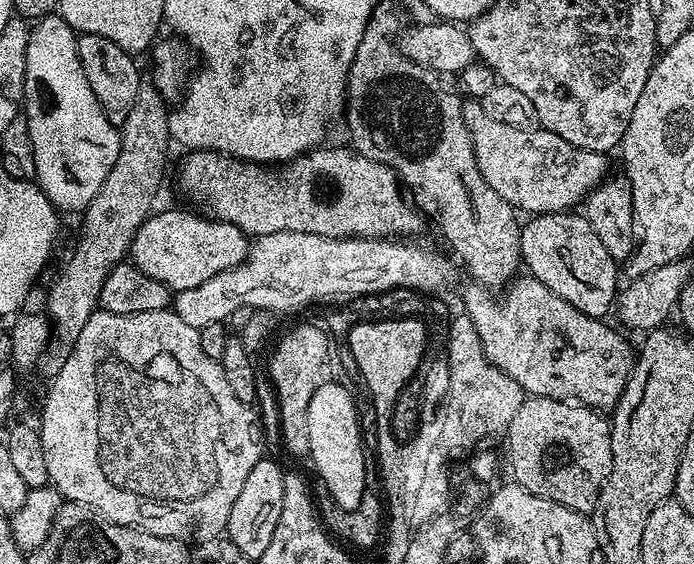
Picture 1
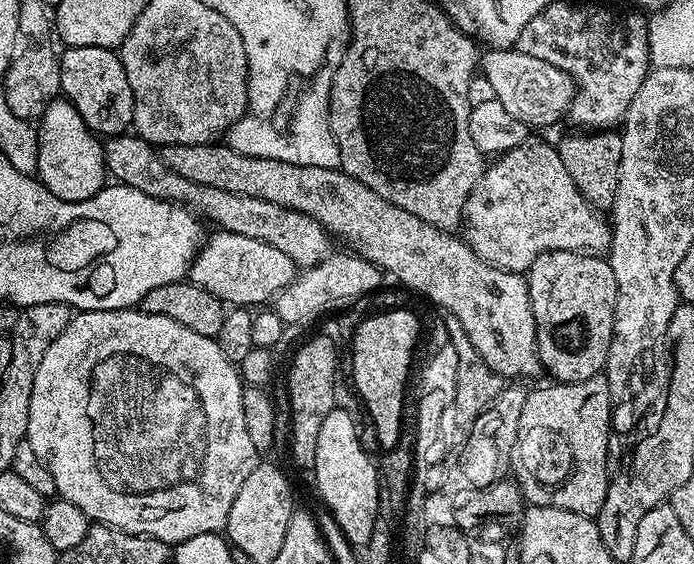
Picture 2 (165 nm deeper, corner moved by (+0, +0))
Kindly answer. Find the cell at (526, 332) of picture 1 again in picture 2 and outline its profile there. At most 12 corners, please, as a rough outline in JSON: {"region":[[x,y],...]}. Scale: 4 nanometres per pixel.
{"region":[[166,144],[190,182],[314,218],[462,322],[541,375],[527,279],[340,168]]}

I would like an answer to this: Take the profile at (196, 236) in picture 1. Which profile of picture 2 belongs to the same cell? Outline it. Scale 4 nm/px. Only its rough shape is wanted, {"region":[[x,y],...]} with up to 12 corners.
{"region":[[216,230],[191,283],[228,306],[264,306],[298,275],[282,250]]}

